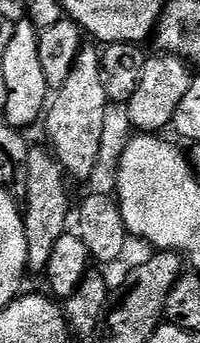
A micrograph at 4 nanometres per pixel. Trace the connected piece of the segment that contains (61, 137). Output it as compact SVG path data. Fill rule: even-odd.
M85 44L81 49L74 67L70 71L66 83L61 89L55 90L50 104L46 110L46 122L48 121L48 141L51 152L54 154L60 165L63 166L65 174L69 178L77 177L84 181L96 169L100 161L100 148L104 145L104 128L108 125L108 108L110 102L106 95L106 87L102 83L102 67L100 66L101 50L95 44Z

